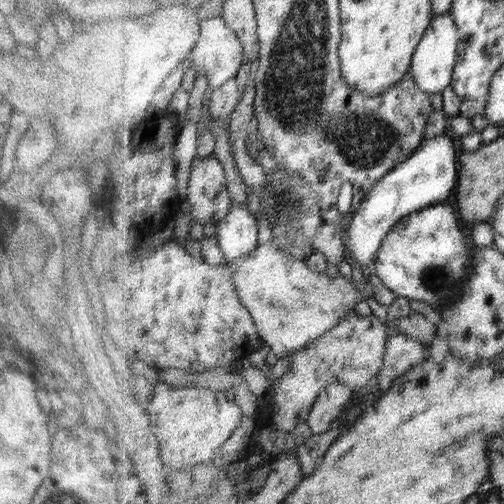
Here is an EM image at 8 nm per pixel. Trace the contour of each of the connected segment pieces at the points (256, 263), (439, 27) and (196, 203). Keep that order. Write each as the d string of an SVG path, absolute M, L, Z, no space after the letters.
M272 243L259 246L247 258L224 259L223 262L233 269L233 281L241 303L256 319L264 344L280 359L323 337L347 316L349 309L373 294L369 279L365 279L367 288L361 292L353 278L340 273L331 277L325 272L314 272L304 259L293 258Z
M450 10L442 16L433 18L432 25L425 32L425 36L421 39L416 53L413 55L410 70L413 77L415 77L415 81L417 81L417 85L423 91L432 95L444 94L445 89L451 86L460 48L459 40L461 40L461 35L459 33L460 29Z
M195 156L190 170L190 176L187 187L187 201L189 204L189 214L191 215L192 224L207 224L207 222L221 222L227 218L231 212L231 206L234 202L231 200L231 194L227 190L227 178L223 164L217 158L207 157L205 159Z

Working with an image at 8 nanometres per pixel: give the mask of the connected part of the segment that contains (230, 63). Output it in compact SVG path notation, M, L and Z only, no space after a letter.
M213 18L212 20L202 20L201 22L201 40L197 43L189 59L180 67L185 70L186 67L197 67L201 71L205 71L207 81L209 81L209 90L215 90L220 86L237 76L237 72L241 70L245 62L245 49L243 49L243 41L235 30L232 30L227 22L221 18Z

